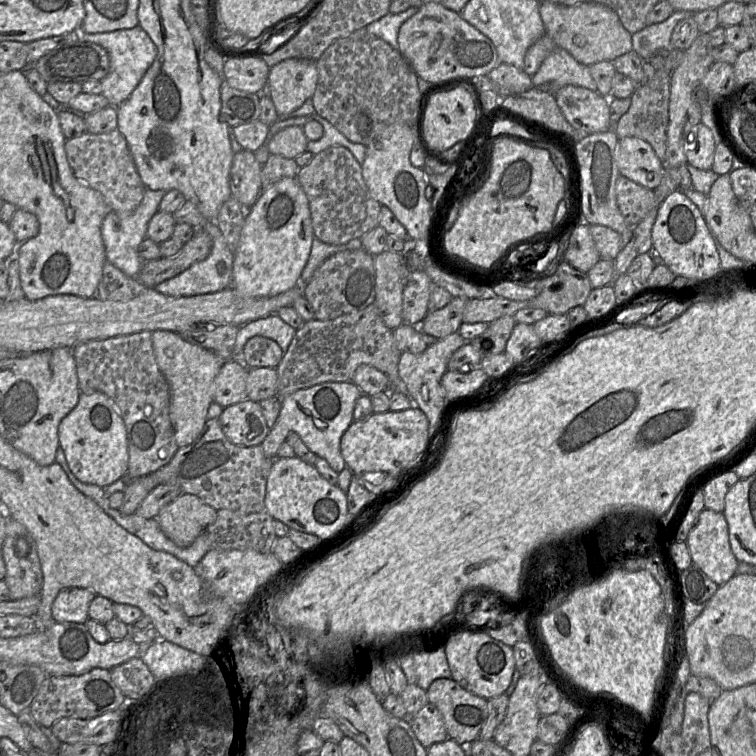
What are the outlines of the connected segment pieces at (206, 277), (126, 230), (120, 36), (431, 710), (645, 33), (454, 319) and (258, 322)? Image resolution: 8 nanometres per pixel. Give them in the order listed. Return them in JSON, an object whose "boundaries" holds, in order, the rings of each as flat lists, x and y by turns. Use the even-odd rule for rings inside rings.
{"boundaries":[[[206,221,202,228,212,237,210,254,178,275,159,283,155,286,157,291,169,296,192,296,231,286,234,254,216,221],[219,262,225,263,225,271,219,272]],[[146,189,144,197,137,208,125,217,110,211,103,219,101,226,102,239,105,245,107,260,132,278,137,278,144,260,139,256,140,243,147,237,150,220,159,210,159,205,166,191]],[[139,25,131,29,95,34,85,33,80,28,76,30,80,39,97,44,108,52,110,67,108,74,100,81,101,94,108,100,109,106,119,106,129,98,155,60,155,44]],[[429,702,412,718,410,727,417,740,427,749,434,743,448,739,441,713]],[[675,10,675,12,661,23,646,26,643,30,632,34,632,47,644,61,650,59,657,51,672,50,672,32,677,23,691,17,696,12]],[[453,297,445,307,428,313,422,321,422,332,436,339,458,332,468,300]],[[277,314,253,320,239,327,233,347,235,359,241,359,246,342,253,336,264,336,278,343,285,353,296,333,296,329,285,323]]]}

